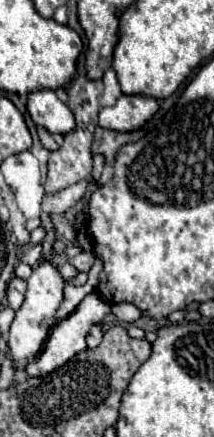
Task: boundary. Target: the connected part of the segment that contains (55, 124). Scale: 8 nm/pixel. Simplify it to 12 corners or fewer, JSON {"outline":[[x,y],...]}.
{"outline":[[52,90],[28,94],[34,124],[52,134],[74,128],[70,108]]}

